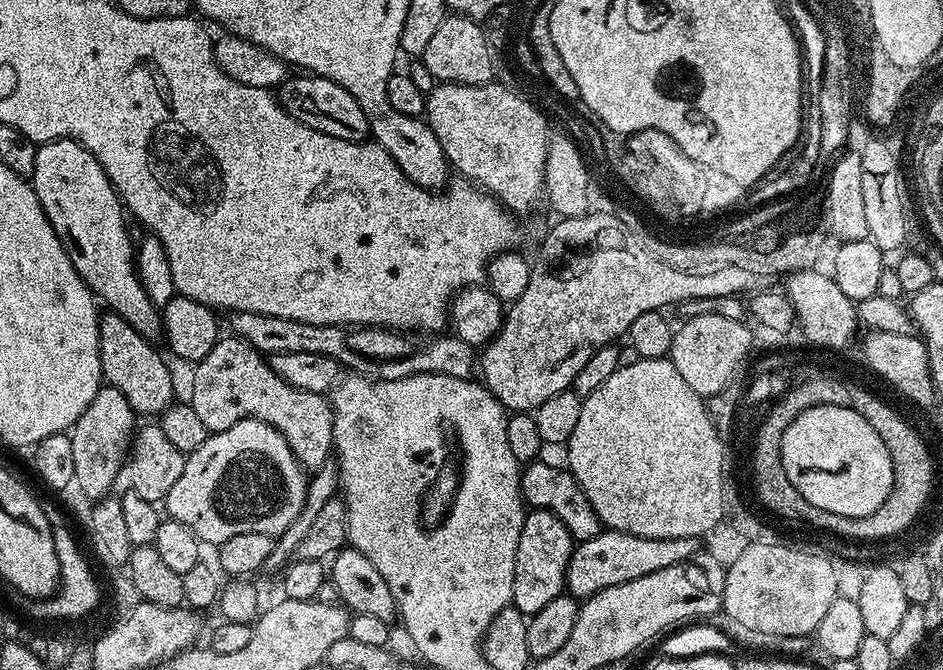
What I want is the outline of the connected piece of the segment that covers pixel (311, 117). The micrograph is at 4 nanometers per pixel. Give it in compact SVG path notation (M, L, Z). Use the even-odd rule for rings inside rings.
M296 74L284 81L278 89L280 105L298 122L310 126L310 130L318 130L322 134L330 134L330 138L342 138L364 142L369 139L370 129L368 115L362 106L338 82L330 82L330 78L311 74Z

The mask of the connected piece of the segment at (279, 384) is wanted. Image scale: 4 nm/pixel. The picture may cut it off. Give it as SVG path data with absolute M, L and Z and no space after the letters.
M235 334L221 335L216 341L214 350L210 350L210 354L206 354L206 358L195 361L193 368L196 369L192 372L190 403L192 409L198 413L202 426L206 426L208 433L230 430L230 426L234 426L239 420L266 422L270 426L274 426L274 430L278 430L278 434L282 434L282 438L286 438L294 458L298 458L298 462L308 474L316 473L322 464L333 455L334 418L329 397L327 395L319 396L306 390L298 390L294 386L290 386L290 382L278 378L278 374L274 374L274 370L268 365L264 353L254 346L250 346L239 336Z

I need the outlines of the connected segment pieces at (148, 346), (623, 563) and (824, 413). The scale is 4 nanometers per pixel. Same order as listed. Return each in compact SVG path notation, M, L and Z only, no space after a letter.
M108 310L101 315L98 334L100 375L124 395L133 412L141 417L148 416L144 418L159 417L174 402L172 372L152 343L149 337L136 332L134 326L130 326L130 322L126 322L126 318L122 318L117 312Z
M601 530L594 538L579 541L573 547L572 557L564 575L567 591L577 598L587 598L610 586L622 586L634 578L646 578L658 570L684 564L701 551L701 541L690 538L642 538L625 532Z
M823 404L810 406L786 426L786 434L780 439L780 457L782 470L786 470L786 478L810 506L818 506L818 510L826 510L830 514L838 514L846 518L866 518L872 515L891 492L894 482L894 470L891 466L890 453L866 418L854 410L842 406Z

